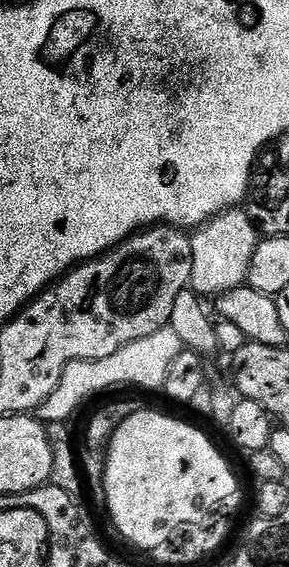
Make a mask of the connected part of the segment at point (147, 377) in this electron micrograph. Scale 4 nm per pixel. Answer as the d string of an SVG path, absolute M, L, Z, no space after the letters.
M171 328L153 331L145 339L137 339L121 351L109 355L109 359L97 359L96 361L74 361L65 367L61 375L61 383L57 383L57 391L45 399L37 410L37 417L44 423L52 421L72 420L71 416L86 403L90 397L95 397L98 393L103 393L106 389L111 389L114 385L140 385L143 389L162 390L167 383L167 376L173 361L177 359L185 346L181 335Z

